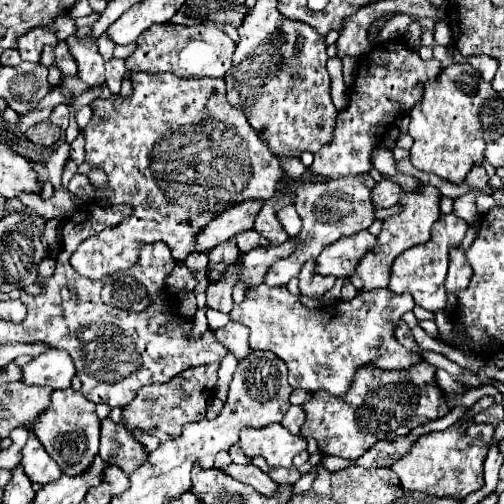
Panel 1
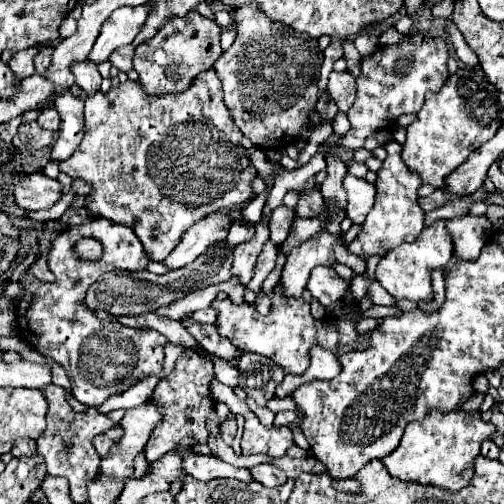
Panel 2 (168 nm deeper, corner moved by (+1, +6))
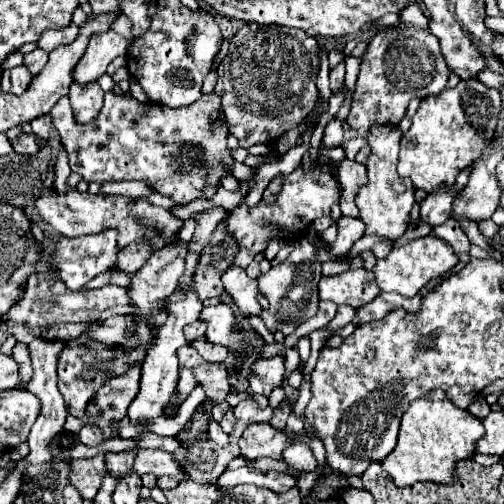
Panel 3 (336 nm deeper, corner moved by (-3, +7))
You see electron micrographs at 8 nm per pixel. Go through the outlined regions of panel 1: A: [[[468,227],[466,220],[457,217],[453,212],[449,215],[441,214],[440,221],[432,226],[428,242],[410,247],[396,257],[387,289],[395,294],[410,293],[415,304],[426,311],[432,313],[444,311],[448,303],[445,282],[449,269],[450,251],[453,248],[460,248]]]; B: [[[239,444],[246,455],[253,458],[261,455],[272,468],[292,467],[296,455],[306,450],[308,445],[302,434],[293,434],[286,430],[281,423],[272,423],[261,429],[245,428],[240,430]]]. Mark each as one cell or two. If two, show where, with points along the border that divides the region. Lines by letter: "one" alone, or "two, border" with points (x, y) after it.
A: one
B: one

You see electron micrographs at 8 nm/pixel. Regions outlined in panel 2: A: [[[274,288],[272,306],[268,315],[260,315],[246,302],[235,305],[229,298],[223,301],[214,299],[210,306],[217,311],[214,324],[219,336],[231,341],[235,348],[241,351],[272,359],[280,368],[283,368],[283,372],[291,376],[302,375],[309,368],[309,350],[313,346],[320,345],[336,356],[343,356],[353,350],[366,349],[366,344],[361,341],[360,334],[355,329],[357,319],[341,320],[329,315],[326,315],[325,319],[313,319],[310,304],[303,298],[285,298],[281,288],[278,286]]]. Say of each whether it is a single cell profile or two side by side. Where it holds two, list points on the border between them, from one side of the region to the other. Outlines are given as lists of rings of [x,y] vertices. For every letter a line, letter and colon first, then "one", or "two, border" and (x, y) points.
A: one

